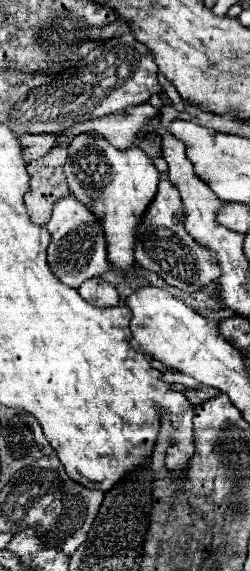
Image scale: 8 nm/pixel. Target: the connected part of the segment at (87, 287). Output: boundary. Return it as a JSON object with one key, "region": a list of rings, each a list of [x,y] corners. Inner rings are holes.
{"region":[[[103,278],[85,280],[79,286],[79,294],[89,304],[95,304],[95,306],[101,306],[101,308],[109,308],[109,306],[117,306],[119,304],[119,294],[117,294],[115,286],[109,284],[107,280],[103,280]]]}

